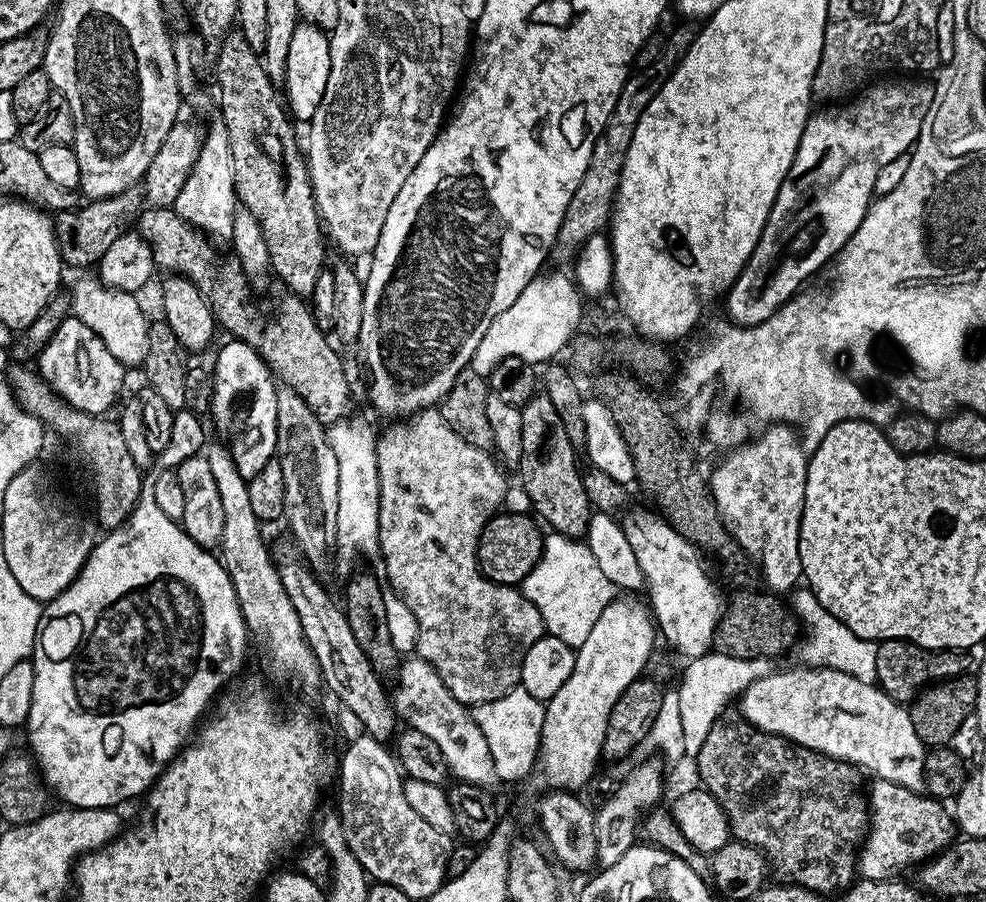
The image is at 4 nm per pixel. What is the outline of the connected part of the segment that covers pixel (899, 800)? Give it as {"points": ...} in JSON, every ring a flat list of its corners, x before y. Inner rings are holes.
{"points":[[873,779,871,781,872,789,867,789,866,792,866,807,870,813,870,823,868,826,868,831,862,841,862,847,859,849,858,852,858,872,863,879,866,880,890,880,896,877,899,877,902,873,907,870,907,868,915,869,917,866,924,863,925,860,931,860,933,856,940,855,941,852,944,851,945,848,948,847,949,844,953,843,954,835,952,836,952,832,954,833,954,820,953,817,950,815,949,809,948,812,943,803,941,801,927,795,921,794,917,789,914,788,907,788,906,786,902,786,901,784,895,784,894,782,890,782,889,780,878,780]]}

